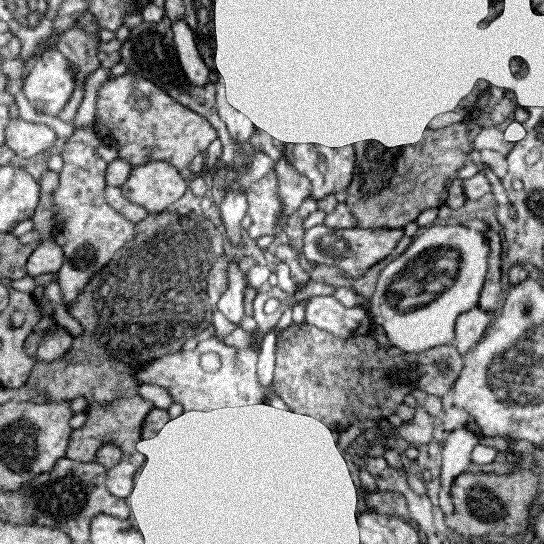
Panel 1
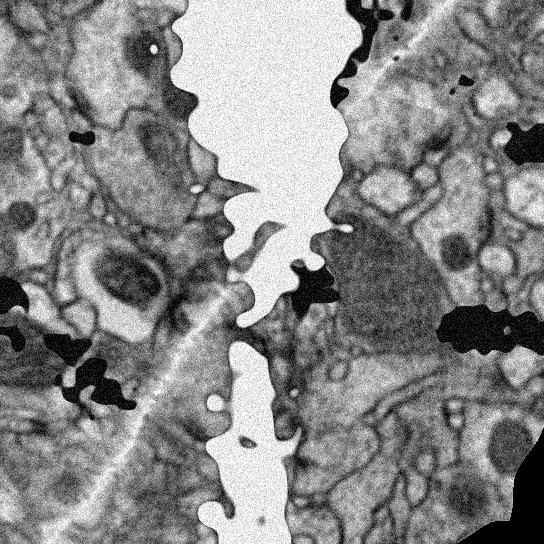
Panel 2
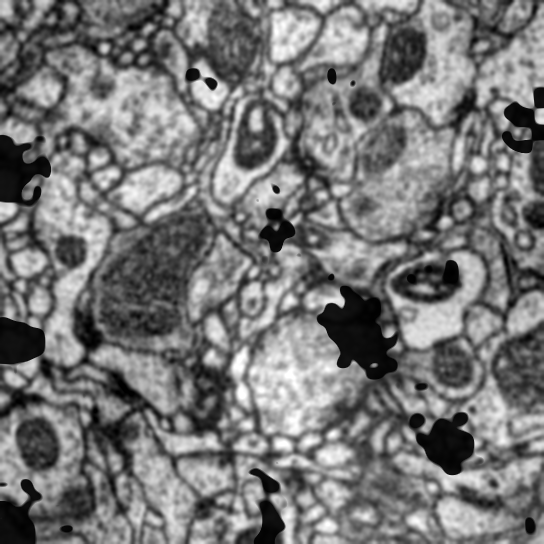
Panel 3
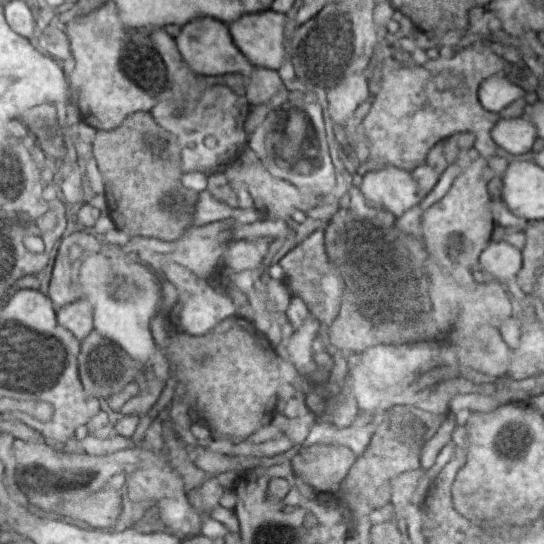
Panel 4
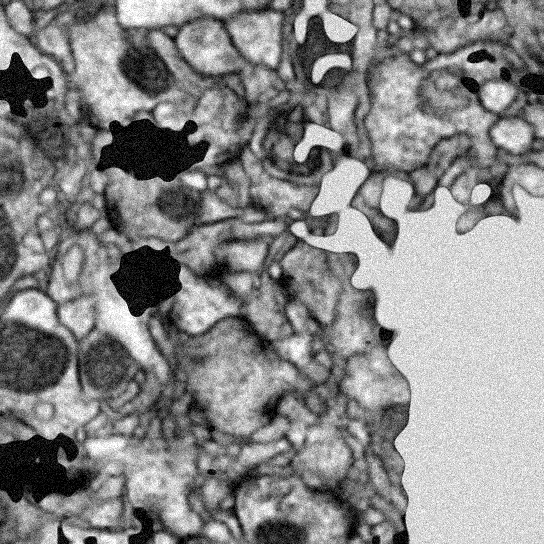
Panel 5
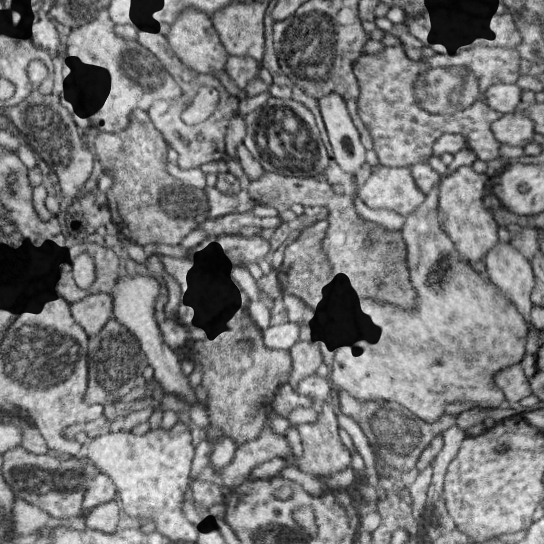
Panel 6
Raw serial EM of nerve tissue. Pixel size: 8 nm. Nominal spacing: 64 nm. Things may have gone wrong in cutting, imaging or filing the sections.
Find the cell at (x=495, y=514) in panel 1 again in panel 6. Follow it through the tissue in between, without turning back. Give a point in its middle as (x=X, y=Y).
(x=105, y=519)

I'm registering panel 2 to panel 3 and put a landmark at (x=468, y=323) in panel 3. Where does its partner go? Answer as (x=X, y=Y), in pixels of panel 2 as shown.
(x=94, y=316)

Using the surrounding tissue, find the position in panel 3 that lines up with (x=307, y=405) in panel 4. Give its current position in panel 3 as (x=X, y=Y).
(x=219, y=411)

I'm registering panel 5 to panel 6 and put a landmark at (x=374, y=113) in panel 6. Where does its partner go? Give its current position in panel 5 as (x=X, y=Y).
(x=379, y=120)

